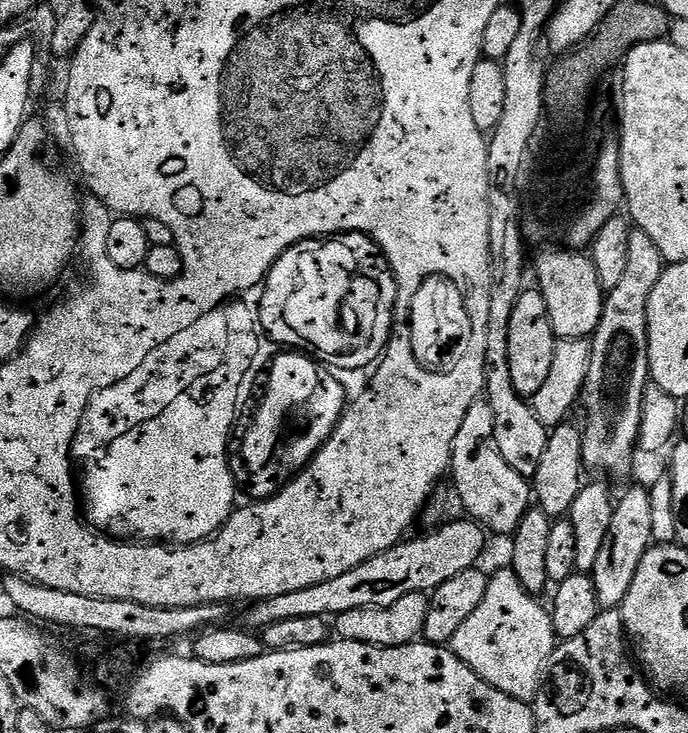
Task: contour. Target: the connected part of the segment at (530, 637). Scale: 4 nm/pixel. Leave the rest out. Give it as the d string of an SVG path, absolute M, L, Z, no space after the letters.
M511 566L500 568L491 573L486 590L486 598L482 598L482 606L458 626L458 634L450 641L450 647L456 657L470 670L474 670L487 684L494 685L500 692L506 693L510 698L525 702L535 701L540 692L540 685L546 675L548 659L552 657L558 643L558 637L552 618L547 607L539 604L540 600L535 595L527 592L519 581L518 574Z

